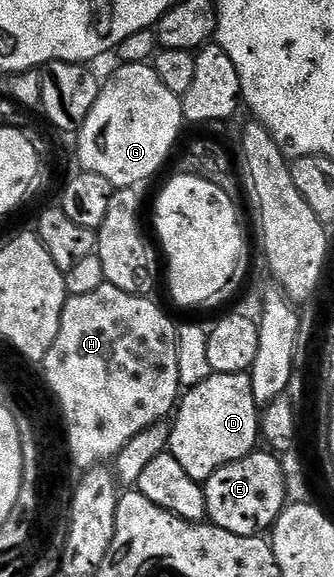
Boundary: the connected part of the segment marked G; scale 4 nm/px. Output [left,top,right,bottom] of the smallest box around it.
[89,62,184,189]

